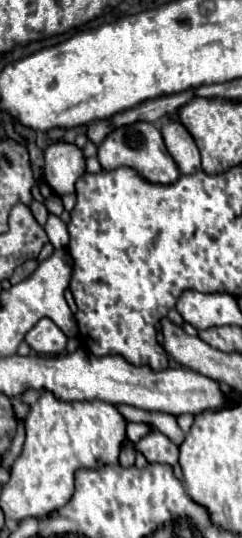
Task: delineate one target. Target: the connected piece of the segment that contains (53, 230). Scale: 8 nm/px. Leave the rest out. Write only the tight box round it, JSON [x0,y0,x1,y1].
[45,215,69,249]

